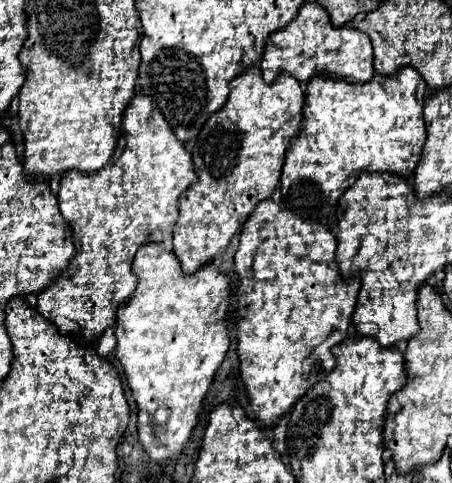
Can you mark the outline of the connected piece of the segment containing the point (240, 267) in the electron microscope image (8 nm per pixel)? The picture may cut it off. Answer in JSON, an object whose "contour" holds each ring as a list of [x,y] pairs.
{"contour":[[[271,198],[257,204],[257,208],[253,210],[253,216],[249,216],[249,220],[245,222],[245,228],[241,228],[239,250],[235,254],[235,274],[241,278],[241,286],[237,288],[237,310],[233,312],[233,320],[237,324],[237,340],[239,340],[237,354],[239,354],[239,360],[241,360],[241,378],[243,378],[243,384],[247,388],[247,392],[249,392],[251,410],[253,410],[255,418],[261,422],[261,426],[265,426],[265,428],[273,426],[285,412],[291,410],[291,406],[299,400],[299,396],[303,396],[311,386],[315,386],[319,380],[323,380],[333,370],[335,358],[331,354],[331,348],[335,344],[343,342],[347,332],[349,332],[351,314],[355,312],[357,292],[359,292],[361,282],[359,280],[343,280],[343,276],[339,272],[339,266],[335,262],[335,250],[337,250],[337,238],[331,234],[329,228],[325,228],[317,220],[301,220],[297,214],[293,214],[283,204],[271,202]]]}

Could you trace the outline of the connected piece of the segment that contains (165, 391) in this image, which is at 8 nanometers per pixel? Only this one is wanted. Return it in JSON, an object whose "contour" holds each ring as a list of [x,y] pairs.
{"contour":[[[165,244],[141,246],[133,272],[139,278],[137,288],[117,312],[117,358],[139,408],[139,440],[155,462],[163,462],[187,444],[203,398],[227,354],[227,310],[233,286],[213,262],[193,274],[181,272],[177,256]]]}

